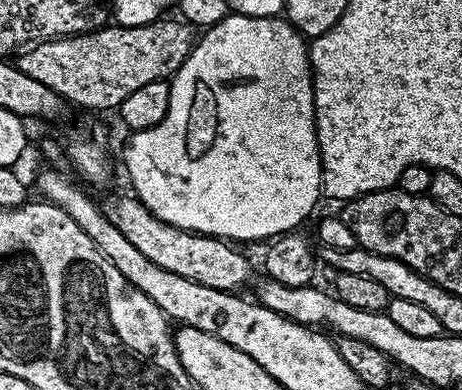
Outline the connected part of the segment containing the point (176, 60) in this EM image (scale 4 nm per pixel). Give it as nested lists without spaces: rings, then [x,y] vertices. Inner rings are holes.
[[[161,17],[135,27],[107,25],[85,35],[38,41],[17,56],[16,66],[32,81],[48,85],[67,104],[75,103],[90,111],[113,112],[136,89],[157,79],[169,80],[190,56],[196,42],[195,28],[175,18]]]

